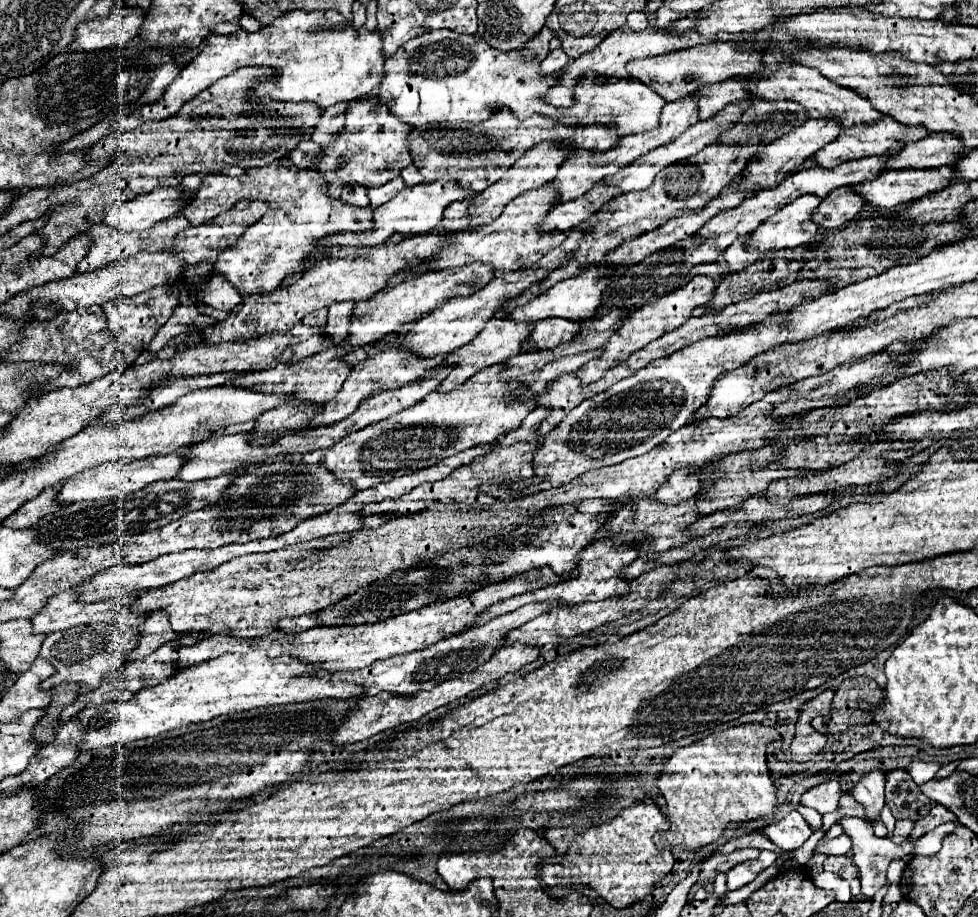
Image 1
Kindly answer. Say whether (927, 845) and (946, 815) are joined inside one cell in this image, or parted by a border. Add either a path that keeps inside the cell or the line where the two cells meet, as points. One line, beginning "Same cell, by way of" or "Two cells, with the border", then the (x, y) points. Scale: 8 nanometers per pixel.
Two cells, with the border (917, 840), (922, 835), (929, 833), (932, 829), (944, 823), (957, 821)

